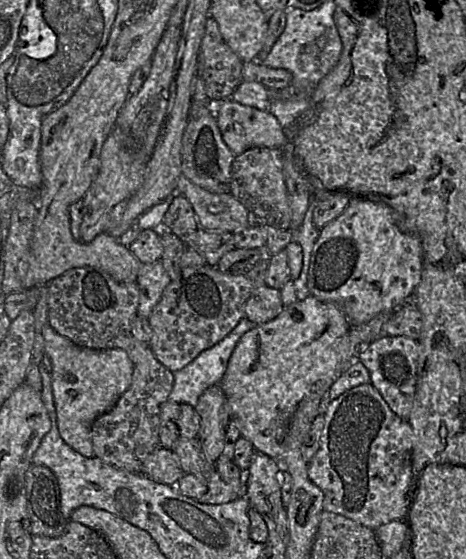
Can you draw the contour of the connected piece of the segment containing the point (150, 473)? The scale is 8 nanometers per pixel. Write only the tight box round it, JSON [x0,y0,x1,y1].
[140,447,184,486]

